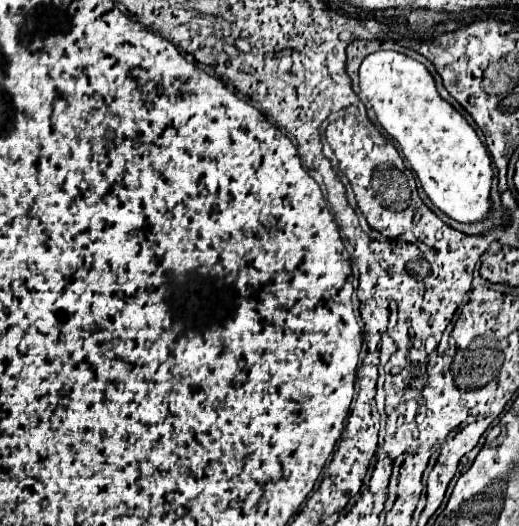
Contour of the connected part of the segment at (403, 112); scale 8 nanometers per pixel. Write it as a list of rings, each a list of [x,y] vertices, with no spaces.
[[[374,52],[364,58],[360,66],[360,92],[370,102],[378,124],[400,144],[406,160],[416,172],[426,196],[438,206],[444,214],[458,222],[478,222],[484,220],[490,212],[490,184],[492,184],[492,166],[488,150],[482,140],[474,132],[474,128],[466,122],[466,118],[446,102],[438,90],[432,74],[424,64],[408,58],[402,52]]]

